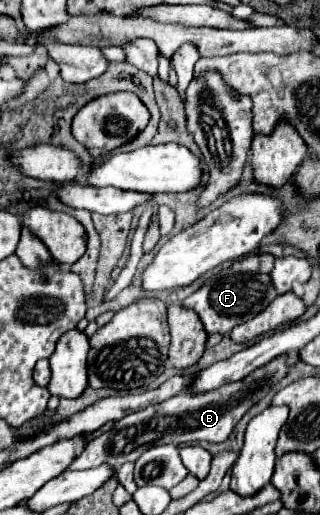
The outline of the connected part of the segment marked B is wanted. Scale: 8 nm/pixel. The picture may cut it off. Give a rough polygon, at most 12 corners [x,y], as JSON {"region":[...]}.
{"region":[[290,364],[124,416],[70,468],[122,466],[152,446],[224,442]]}

